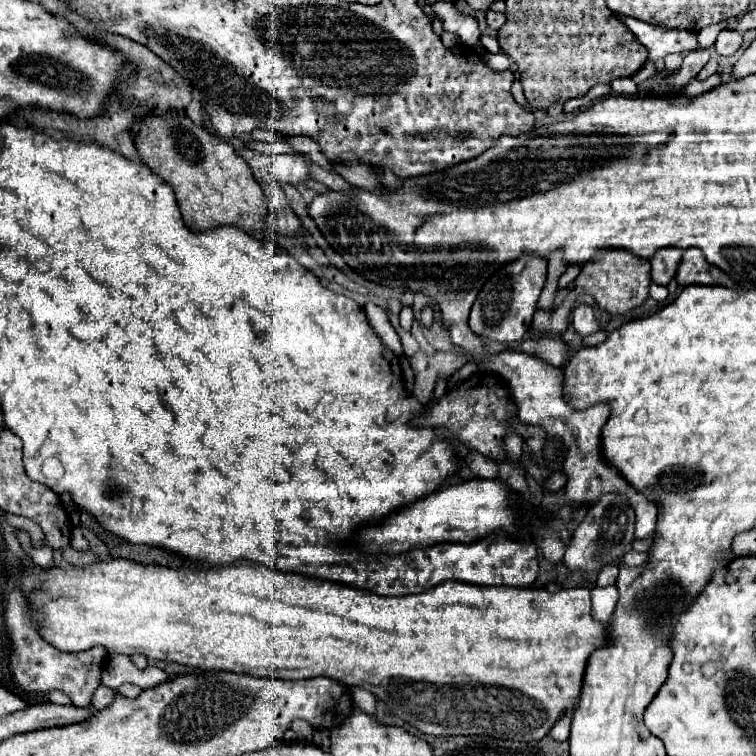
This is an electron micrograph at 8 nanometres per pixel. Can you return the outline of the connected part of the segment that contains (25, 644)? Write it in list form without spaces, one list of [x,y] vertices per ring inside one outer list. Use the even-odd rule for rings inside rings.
[[[14,583],[10,589],[6,607],[5,625],[12,643],[10,671],[14,681],[26,691],[62,691],[76,707],[88,707],[92,693],[100,687],[100,671],[104,669],[104,663],[108,663],[108,651],[104,651],[104,647],[93,647],[82,653],[62,653],[50,643],[44,643],[44,639],[40,639],[40,631],[36,631],[36,623],[28,619],[28,601],[20,591],[20,583]]]

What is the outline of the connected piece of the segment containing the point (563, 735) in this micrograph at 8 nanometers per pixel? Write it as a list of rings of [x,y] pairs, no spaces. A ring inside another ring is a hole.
[[[566,715],[564,719],[560,719],[552,731],[550,731],[550,737],[556,739],[556,741],[568,741],[568,735],[570,735],[570,717],[572,715]]]

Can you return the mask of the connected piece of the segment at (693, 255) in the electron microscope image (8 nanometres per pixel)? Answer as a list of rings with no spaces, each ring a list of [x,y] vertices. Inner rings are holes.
[[[692,247],[684,251],[682,263],[678,267],[676,273],[676,283],[678,287],[686,287],[686,285],[722,285],[722,287],[736,287],[736,283],[718,267],[712,267],[700,249]]]

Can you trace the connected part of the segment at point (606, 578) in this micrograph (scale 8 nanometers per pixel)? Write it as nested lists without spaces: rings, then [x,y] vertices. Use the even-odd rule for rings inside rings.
[[[608,565],[598,572],[596,587],[606,587],[613,585],[619,574],[619,568],[616,565]],[[616,572],[616,576],[615,576]]]

